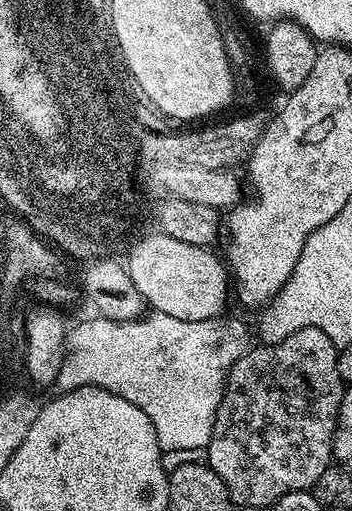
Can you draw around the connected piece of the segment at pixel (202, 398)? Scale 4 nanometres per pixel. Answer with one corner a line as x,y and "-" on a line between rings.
154,311
136,317
133,321
114,321
108,317
92,316
92,321
81,322
72,333
70,330
69,352
59,364
54,388
57,387
59,393
68,393
71,389
96,385
113,395
121,395
121,399
129,399
133,407
141,407
141,411
149,415
149,423
153,423
153,431
157,431
160,450
206,449
229,371
249,348
246,323
235,317
226,317
186,321

